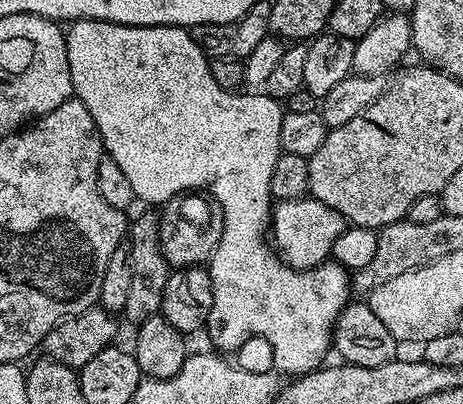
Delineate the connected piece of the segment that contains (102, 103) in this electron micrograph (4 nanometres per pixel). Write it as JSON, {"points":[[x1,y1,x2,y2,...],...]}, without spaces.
{"points":[[89,17,84,18,83,21,74,21,67,26,66,29,66,55,70,59,70,79,72,80,72,92,74,94,75,100,80,101,86,107,86,111,90,111,90,115,94,119,94,123,98,127,100,132,100,139,102,142,102,149,107,156,114,159,114,163,118,163,118,167,126,175,126,179,130,182,130,187,134,187,134,195,136,196,136,201,142,203,145,201,145,206,156,207,152,205,157,205,157,207,163,206,165,203,181,196,187,194,189,191,203,191,207,196,211,197,217,205,220,206,222,215,224,216,224,230,222,231,222,239,218,243,218,247,211,255,210,260,207,262,206,268,210,279,212,280,212,286,214,287,214,307,210,311,208,316,208,324,206,326,206,334,217,345,215,348,217,350,223,351,225,354,232,355,235,349,240,349,244,344,247,343,251,337,261,337,262,340,268,344,268,349,272,352,272,361,281,369,284,373,292,373,288,375,299,375,302,373,311,373,313,369,321,368,323,359,327,353,330,353,332,349,332,328,336,325,336,320,338,315,343,311,344,306,349,304,350,301,350,273,349,270,343,269,342,266,336,264,335,261,329,259,321,265,315,265,312,269,291,269,289,265,286,264,277,254,275,248,270,244,269,233,270,233,270,222,272,219,272,211,274,208,274,198,272,192,270,191,270,175,274,175,274,163,278,163,280,154,282,152,280,147,280,136,282,135,282,119,284,118,285,110,282,108,281,102,277,101,275,97,268,96,267,92,264,91,233,91,231,89,224,89,218,83,218,79,214,79,212,74,212,67,210,64,210,58,207,53,203,51,197,51,198,46,196,40,190,35,187,28,178,25,119,25,118,23,110,23,109,21,95,21]]}

